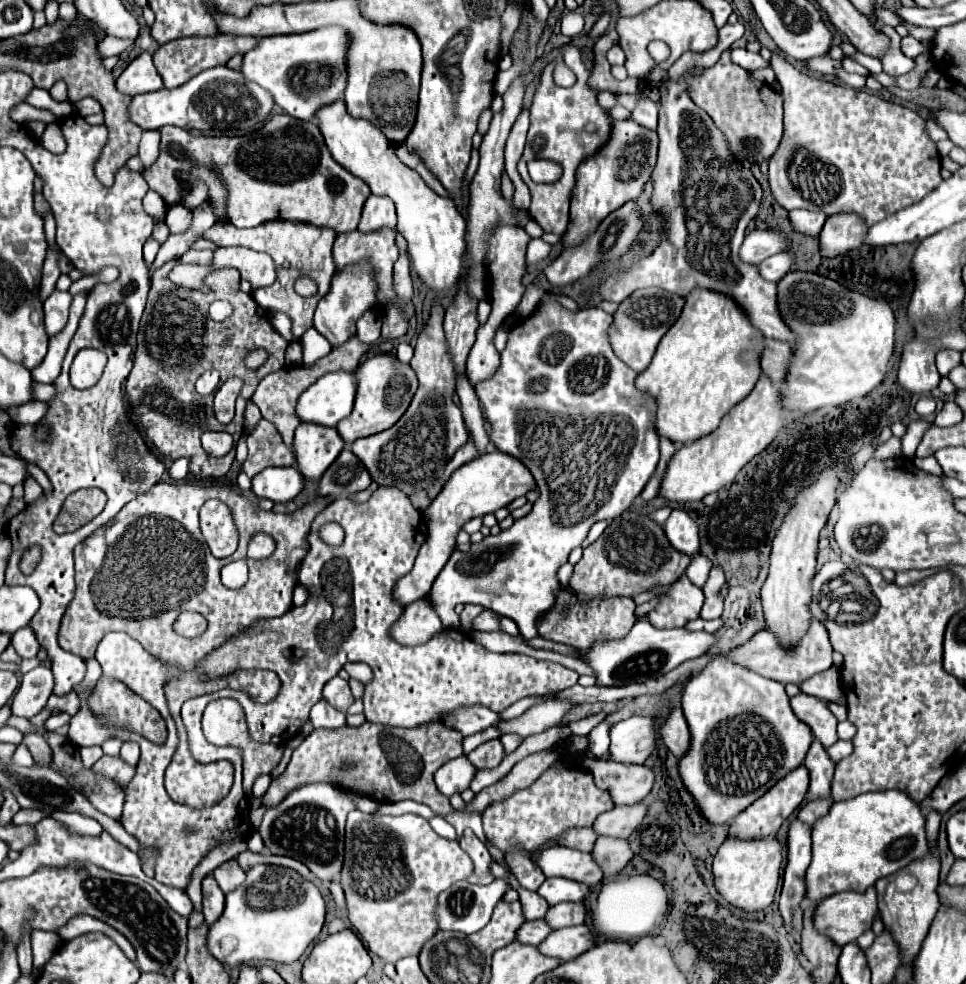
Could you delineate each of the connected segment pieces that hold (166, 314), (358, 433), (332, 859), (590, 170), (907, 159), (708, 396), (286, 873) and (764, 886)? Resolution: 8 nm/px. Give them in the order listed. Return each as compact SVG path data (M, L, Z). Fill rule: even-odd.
M190 250L182 254L178 260L166 262L154 276L150 284L148 304L142 316L140 332L138 332L138 348L132 372L126 378L124 394L128 400L128 406L132 410L132 418L136 418L140 430L144 432L146 440L154 446L154 450L164 460L176 460L176 458L188 458L190 460L190 476L194 478L220 478L224 476L236 456L236 450L232 448L228 456L222 458L210 458L206 450L200 444L200 436L208 430L224 430L232 434L234 442L242 436L244 430L244 408L250 396L254 394L258 382L284 366L284 352L286 352L286 340L274 330L274 326L268 320L268 314L264 308L260 308L250 294L240 292L240 274L238 270L224 268L214 274L210 274L210 292L192 292L186 288L176 286L168 280L168 272L176 264L206 264L212 260L212 250ZM214 300L226 300L232 304L234 314L226 322L214 322L208 320L208 306ZM226 336L234 336L230 342L226 342ZM262 348L268 352L268 360L258 370L248 370L244 364L244 358L248 352ZM208 368L220 370L220 380L228 378L242 378L244 386L236 400L236 416L230 424L220 424L214 416L214 394L200 396L194 390L194 382L200 374L204 374Z
M376 354L368 358L364 364L358 366L356 376L358 376L358 388L356 388L354 410L350 416L346 416L346 420L340 420L336 424L336 430L346 444L352 444L358 438L372 436L394 426L400 420L400 416L406 412L418 388L418 380L408 370L408 364L402 364L392 354Z
M306 784L286 796L282 804L268 810L260 824L264 844L272 854L300 860L322 882L340 880L344 860L344 822L354 802L332 784Z
M612 120L610 140L588 160L582 160L576 170L576 184L570 198L570 226L562 238L564 246L580 244L598 224L616 208L626 204L632 198L638 198L642 188L648 184L650 174L656 166L658 156L658 134L628 120Z
M772 52L770 68L780 82L784 96L784 138L770 160L770 190L784 210L810 208L826 212L826 216L852 212L870 226L910 204L916 204L942 182L940 156L936 144L924 130L924 118L920 114L866 90L846 88L798 72L778 52Z
M704 288L692 290L680 318L660 340L650 366L636 376L636 388L654 396L658 404L658 434L674 444L688 444L714 432L722 416L758 382L762 340L762 332L748 322L734 300Z
M258 864L246 872L246 880L236 890L226 894L226 908L222 916L208 928L206 948L228 968L250 962L292 964L320 934L324 912L324 900L312 882L304 880L290 868Z
M728 838L718 854L714 856L714 886L718 894L734 908L742 912L760 912L768 908L774 900L774 892L780 880L780 866L782 866L782 846L778 840L764 838L764 840L732 840Z

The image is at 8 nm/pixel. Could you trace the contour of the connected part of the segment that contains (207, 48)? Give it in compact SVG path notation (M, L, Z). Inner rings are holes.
M218 34L218 36L194 36L194 38L178 38L170 44L162 44L152 56L154 56L154 64L158 68L158 74L164 80L164 88L176 88L184 82L188 82L194 74L208 70L212 66L220 66L226 64L234 54L238 52L248 52L250 48L258 46L258 38L250 38L250 36L228 36L228 34Z

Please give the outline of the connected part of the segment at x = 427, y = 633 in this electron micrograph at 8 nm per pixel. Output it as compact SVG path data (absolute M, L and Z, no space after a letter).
M416 600L414 604L406 606L402 612L402 620L390 628L390 636L398 640L398 644L414 646L424 644L434 636L434 632L442 630L442 622L434 608L428 604L428 600Z

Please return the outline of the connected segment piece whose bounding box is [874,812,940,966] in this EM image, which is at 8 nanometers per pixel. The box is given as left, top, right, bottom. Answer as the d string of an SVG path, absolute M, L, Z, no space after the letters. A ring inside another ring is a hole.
M928 812L926 814L926 834L928 834L928 844L930 850L922 860L914 860L914 864L908 864L904 870L900 870L894 876L886 876L882 880L876 882L876 892L878 892L878 910L882 914L884 926L890 928L892 936L896 938L896 942L902 946L902 958L904 962L910 966L912 960L916 958L916 954L920 952L920 946L928 934L928 928L940 908L938 902L938 894L936 894L936 886L938 886L938 872L940 872L940 862L934 856L934 848L936 848L936 836L938 836L938 828L940 828L940 814L938 812ZM900 874L910 874L916 878L916 886L910 892L900 892L896 888L896 878Z

